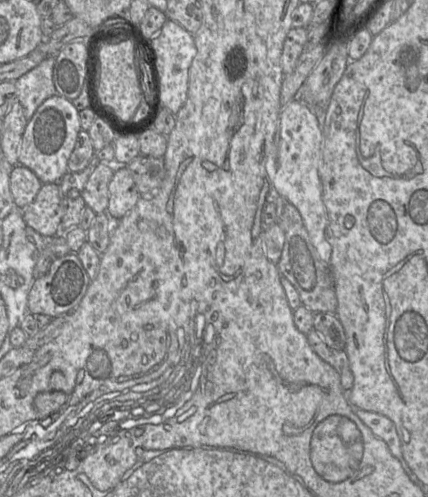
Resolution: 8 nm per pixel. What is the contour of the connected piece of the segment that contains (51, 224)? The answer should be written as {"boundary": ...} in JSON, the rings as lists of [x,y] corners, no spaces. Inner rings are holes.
{"boundary":[[[42,184],[34,201],[22,209],[25,223],[47,239],[60,233],[64,215],[60,184]]]}

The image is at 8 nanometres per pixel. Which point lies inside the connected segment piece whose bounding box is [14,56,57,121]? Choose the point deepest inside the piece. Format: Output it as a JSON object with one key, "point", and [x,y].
{"point":[33,88]}

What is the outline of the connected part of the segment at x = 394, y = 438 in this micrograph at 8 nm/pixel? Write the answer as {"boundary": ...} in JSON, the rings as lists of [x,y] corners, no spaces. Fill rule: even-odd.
{"boundary":[[[354,408],[355,415],[381,439],[389,448],[392,455],[398,459],[404,471],[411,470],[402,453],[399,435],[396,435],[394,424],[388,422],[387,415],[381,415],[372,411]]]}

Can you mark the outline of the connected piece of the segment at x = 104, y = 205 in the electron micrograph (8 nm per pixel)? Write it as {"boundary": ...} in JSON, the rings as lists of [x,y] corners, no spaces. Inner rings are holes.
{"boundary":[[[99,163],[89,176],[82,197],[86,206],[96,215],[106,213],[109,205],[109,183],[113,178],[115,165]]]}

